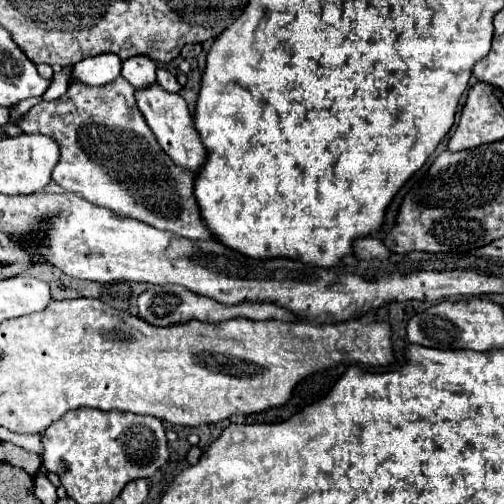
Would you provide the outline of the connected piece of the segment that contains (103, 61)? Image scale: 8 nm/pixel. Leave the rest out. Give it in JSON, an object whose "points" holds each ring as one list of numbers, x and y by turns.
{"points":[[111,52,85,58,73,66,73,80,79,80,91,86,113,82,119,74,121,74,121,58]]}

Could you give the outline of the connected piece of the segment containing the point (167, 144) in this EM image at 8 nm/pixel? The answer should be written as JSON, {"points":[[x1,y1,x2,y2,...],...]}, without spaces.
{"points":[[155,82,147,88,135,90,135,100,137,100,137,106,139,106,145,122,149,124,157,142,169,154,169,158,173,158,173,162,177,162,179,166,197,172,197,168,205,162,207,152,205,152,205,148,201,144,201,138,199,138,195,126,193,126,193,120,191,120,191,114,187,110,187,104,185,104,183,96,175,94,175,92,161,90,161,86]]}

